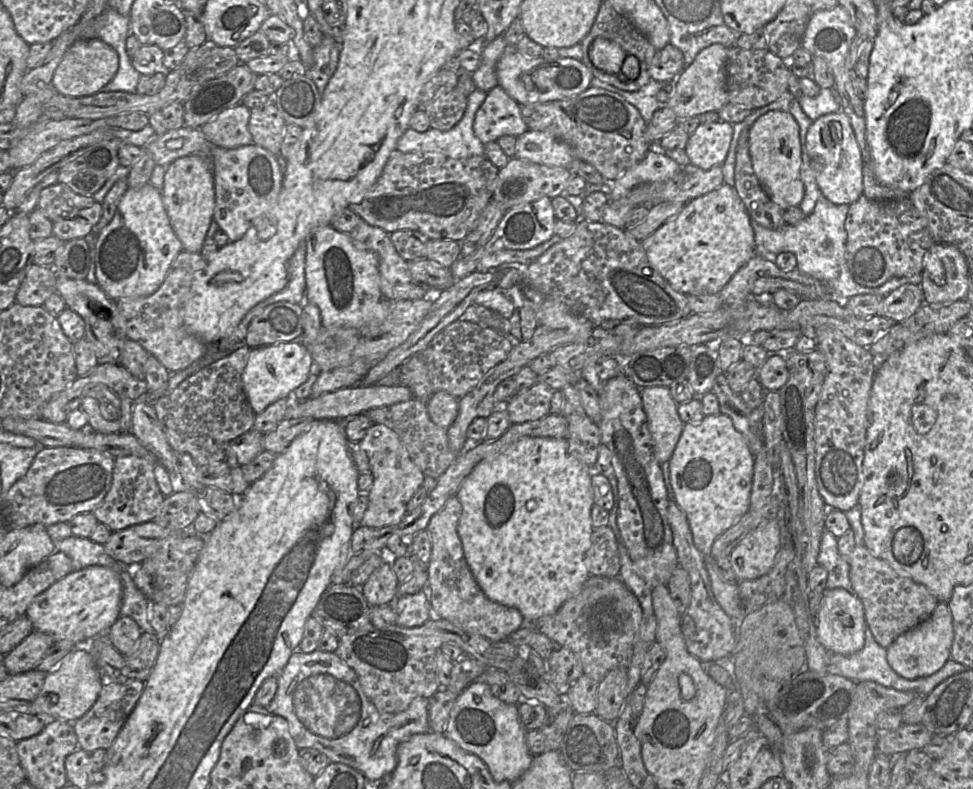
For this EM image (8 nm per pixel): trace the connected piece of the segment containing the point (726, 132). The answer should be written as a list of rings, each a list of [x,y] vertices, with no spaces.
[[[704,122],[690,135],[685,151],[690,163],[709,170],[722,166],[733,137],[733,124],[729,122]]]

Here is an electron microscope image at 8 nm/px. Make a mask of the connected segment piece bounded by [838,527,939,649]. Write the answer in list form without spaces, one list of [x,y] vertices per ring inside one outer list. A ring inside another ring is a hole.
[[[852,527],[838,538],[838,550],[849,563],[852,587],[863,602],[866,622],[875,640],[882,647],[887,649],[899,635],[913,629],[930,617],[939,600],[923,584],[900,575],[888,562],[873,555],[865,545],[857,544]]]

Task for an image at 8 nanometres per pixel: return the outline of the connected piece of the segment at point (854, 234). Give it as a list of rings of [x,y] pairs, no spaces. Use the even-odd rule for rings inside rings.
[[[861,195],[849,206],[845,230],[849,271],[856,283],[869,288],[881,286],[893,277],[921,274],[924,257],[935,243],[926,218],[909,197],[878,201]]]

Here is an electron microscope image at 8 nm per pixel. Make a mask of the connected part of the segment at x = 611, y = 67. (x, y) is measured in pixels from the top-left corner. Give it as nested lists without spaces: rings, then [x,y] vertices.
[[[597,37],[593,40],[588,55],[597,69],[608,74],[619,72],[627,57],[627,53],[617,42],[604,37]]]

